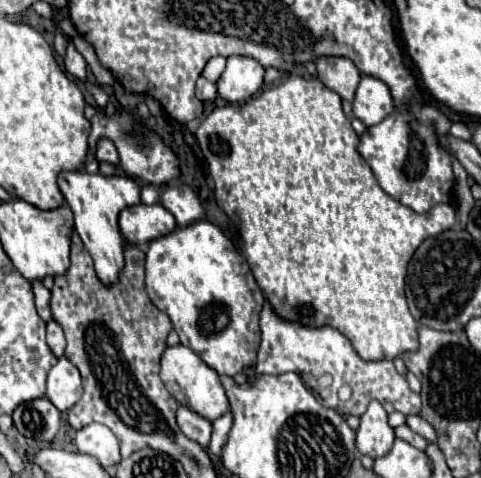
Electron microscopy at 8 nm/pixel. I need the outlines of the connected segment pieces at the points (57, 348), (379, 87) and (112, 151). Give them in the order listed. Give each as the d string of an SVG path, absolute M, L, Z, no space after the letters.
M50 320L50 322L48 322L48 336L46 336L46 342L48 342L48 346L50 346L50 350L54 352L56 358L60 358L60 356L64 354L66 340L64 340L62 326L60 326L56 320Z
M362 74L352 106L354 116L362 120L364 126L374 126L394 110L394 100L390 96L390 88L382 80Z
M100 138L98 140L96 160L106 160L106 162L112 162L112 164L118 162L118 150L116 150L112 140L108 140L108 138Z

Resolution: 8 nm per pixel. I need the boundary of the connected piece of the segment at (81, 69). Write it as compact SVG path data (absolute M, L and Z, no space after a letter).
M68 40L68 48L66 48L66 56L64 56L64 66L66 66L66 70L68 70L72 76L76 76L76 78L80 78L80 80L86 78L86 60L84 60L82 54L74 48L72 40Z

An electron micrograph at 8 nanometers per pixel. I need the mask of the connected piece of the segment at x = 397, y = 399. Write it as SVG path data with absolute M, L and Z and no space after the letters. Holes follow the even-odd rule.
M268 302L264 304L264 310L260 314L260 330L262 330L262 342L258 350L256 376L260 376L262 372L272 372L272 374L296 372L324 406L334 408L342 416L348 414L362 416L370 400L378 400L386 412L396 410L406 416L420 412L420 396L408 388L406 380L398 374L394 364L390 360L380 360L380 362L362 360L354 352L350 340L338 330L330 326L312 330L306 326L288 324L274 314ZM342 386L350 388L348 400L340 400L338 396Z

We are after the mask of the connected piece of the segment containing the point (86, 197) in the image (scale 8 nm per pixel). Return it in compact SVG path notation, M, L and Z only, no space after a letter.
M84 168L74 172L62 172L58 176L58 186L64 194L66 204L74 212L74 228L94 260L98 278L104 284L116 282L118 272L124 266L124 238L118 228L118 214L124 206L140 204L140 186L130 176L102 176L98 172L90 174Z

